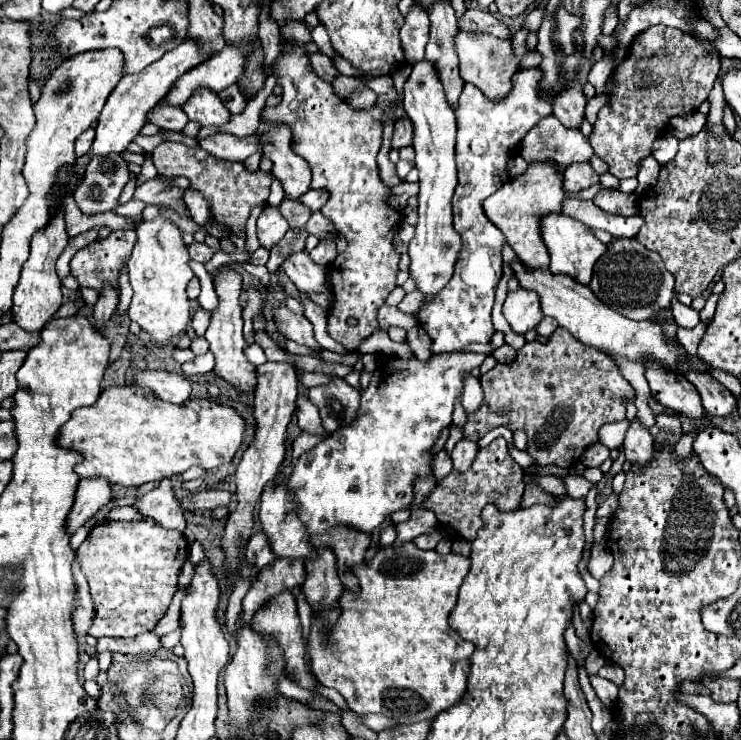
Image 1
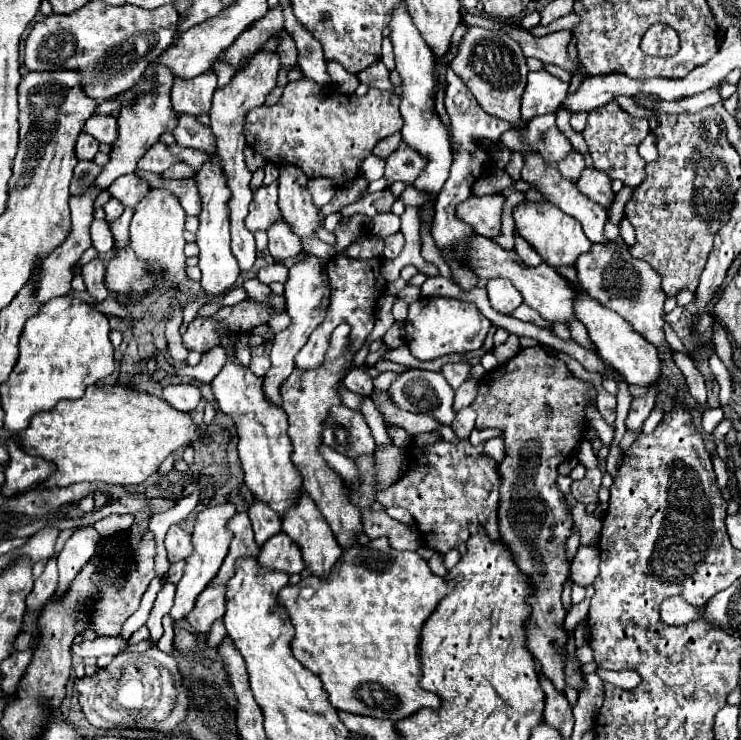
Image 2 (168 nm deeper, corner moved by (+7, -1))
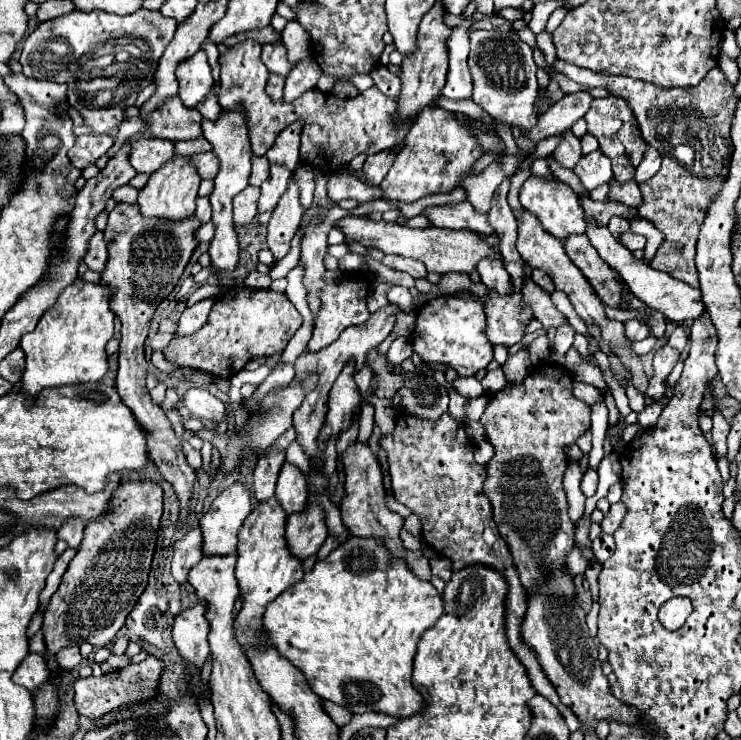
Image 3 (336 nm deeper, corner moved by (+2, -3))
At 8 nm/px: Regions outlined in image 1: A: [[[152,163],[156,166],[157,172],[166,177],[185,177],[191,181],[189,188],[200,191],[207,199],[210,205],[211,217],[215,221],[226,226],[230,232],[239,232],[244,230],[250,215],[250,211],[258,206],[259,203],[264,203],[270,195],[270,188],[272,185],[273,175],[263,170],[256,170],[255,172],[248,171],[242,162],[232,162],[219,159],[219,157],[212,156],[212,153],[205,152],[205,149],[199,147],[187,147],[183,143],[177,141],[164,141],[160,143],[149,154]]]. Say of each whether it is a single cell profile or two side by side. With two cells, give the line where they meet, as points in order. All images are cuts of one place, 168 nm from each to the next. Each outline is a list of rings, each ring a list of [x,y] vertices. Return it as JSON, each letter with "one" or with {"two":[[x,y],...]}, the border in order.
{"A":"one"}

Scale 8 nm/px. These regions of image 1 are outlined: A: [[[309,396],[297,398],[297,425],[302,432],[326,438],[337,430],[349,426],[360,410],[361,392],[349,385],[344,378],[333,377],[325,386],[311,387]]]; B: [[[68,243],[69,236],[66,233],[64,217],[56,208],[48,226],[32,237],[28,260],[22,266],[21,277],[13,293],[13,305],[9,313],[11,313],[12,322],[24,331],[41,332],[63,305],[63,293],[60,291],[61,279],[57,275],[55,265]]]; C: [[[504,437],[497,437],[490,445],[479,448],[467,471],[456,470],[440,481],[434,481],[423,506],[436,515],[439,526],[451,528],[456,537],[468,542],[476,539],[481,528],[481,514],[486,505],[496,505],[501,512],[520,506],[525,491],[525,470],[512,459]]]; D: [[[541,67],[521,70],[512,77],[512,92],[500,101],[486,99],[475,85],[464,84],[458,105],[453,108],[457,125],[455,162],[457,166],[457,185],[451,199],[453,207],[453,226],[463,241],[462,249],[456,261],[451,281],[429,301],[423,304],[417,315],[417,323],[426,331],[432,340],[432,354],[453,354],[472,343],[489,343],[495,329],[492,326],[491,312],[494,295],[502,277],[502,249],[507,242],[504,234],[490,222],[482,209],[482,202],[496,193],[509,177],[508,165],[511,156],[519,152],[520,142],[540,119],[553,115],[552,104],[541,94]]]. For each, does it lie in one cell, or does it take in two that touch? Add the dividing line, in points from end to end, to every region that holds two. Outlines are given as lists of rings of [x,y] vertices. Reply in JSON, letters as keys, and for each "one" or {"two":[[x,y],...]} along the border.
{"A":{"two":[[309,396],[309,400],[318,410],[321,425],[328,434]]},"B":"one","C":"one","D":"one"}

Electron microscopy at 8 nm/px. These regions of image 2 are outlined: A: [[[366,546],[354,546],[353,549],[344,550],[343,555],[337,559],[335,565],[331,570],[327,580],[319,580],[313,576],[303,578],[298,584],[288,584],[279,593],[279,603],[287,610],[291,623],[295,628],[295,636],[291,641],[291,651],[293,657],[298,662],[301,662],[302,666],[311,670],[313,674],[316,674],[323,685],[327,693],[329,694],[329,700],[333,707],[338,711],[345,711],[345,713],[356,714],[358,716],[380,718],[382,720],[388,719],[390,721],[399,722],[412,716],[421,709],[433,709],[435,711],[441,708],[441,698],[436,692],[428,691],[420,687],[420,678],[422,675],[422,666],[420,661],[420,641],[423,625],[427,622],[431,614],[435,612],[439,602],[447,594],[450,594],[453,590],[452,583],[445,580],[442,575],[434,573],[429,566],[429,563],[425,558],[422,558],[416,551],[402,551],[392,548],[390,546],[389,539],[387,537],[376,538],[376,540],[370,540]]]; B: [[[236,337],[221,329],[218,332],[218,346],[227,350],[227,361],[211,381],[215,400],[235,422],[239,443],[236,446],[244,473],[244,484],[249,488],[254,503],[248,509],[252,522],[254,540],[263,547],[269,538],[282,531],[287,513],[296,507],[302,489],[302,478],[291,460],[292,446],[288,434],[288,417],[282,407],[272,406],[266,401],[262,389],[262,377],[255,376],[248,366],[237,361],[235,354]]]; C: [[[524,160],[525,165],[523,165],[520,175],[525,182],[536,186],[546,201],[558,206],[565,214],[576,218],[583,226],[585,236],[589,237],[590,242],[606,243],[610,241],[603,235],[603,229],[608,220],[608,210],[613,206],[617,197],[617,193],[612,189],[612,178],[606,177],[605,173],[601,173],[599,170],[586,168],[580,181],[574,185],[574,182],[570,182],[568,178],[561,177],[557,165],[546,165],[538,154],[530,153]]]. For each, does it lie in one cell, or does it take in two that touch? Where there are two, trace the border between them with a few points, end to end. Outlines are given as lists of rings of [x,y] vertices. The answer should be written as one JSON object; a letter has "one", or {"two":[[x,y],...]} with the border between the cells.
{"A":"one","B":{"two":[[254,501],[258,500],[266,504],[282,522]]},"C":{"two":[[576,184],[576,187],[589,200],[597,203],[607,211]]}}

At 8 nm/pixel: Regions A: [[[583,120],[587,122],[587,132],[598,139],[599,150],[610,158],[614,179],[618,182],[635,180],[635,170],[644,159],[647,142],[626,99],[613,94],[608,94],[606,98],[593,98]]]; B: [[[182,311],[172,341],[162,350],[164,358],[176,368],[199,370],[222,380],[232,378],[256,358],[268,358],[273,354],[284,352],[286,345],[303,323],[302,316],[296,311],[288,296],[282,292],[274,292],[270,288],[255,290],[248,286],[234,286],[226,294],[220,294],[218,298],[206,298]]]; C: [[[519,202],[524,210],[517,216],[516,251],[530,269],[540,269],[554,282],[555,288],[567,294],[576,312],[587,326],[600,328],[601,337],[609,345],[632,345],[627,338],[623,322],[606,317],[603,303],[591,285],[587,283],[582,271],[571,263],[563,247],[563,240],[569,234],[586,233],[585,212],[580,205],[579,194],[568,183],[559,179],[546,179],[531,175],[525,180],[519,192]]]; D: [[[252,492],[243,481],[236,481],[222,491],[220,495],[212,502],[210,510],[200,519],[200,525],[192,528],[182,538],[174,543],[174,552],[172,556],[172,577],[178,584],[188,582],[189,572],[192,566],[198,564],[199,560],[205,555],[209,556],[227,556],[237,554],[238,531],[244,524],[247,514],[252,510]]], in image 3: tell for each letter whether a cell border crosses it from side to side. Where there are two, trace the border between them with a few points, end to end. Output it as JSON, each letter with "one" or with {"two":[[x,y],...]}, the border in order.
{"A":{"two":[[636,124],[628,122],[617,132],[617,137],[623,146],[625,154],[635,167]]},"B":{"two":[[216,298],[209,309],[206,321],[198,329],[187,335],[175,335]]},"C":{"two":[[524,209],[532,213],[551,235],[562,241]]},"D":{"two":[[199,526],[202,534],[202,552],[204,555]]}}

